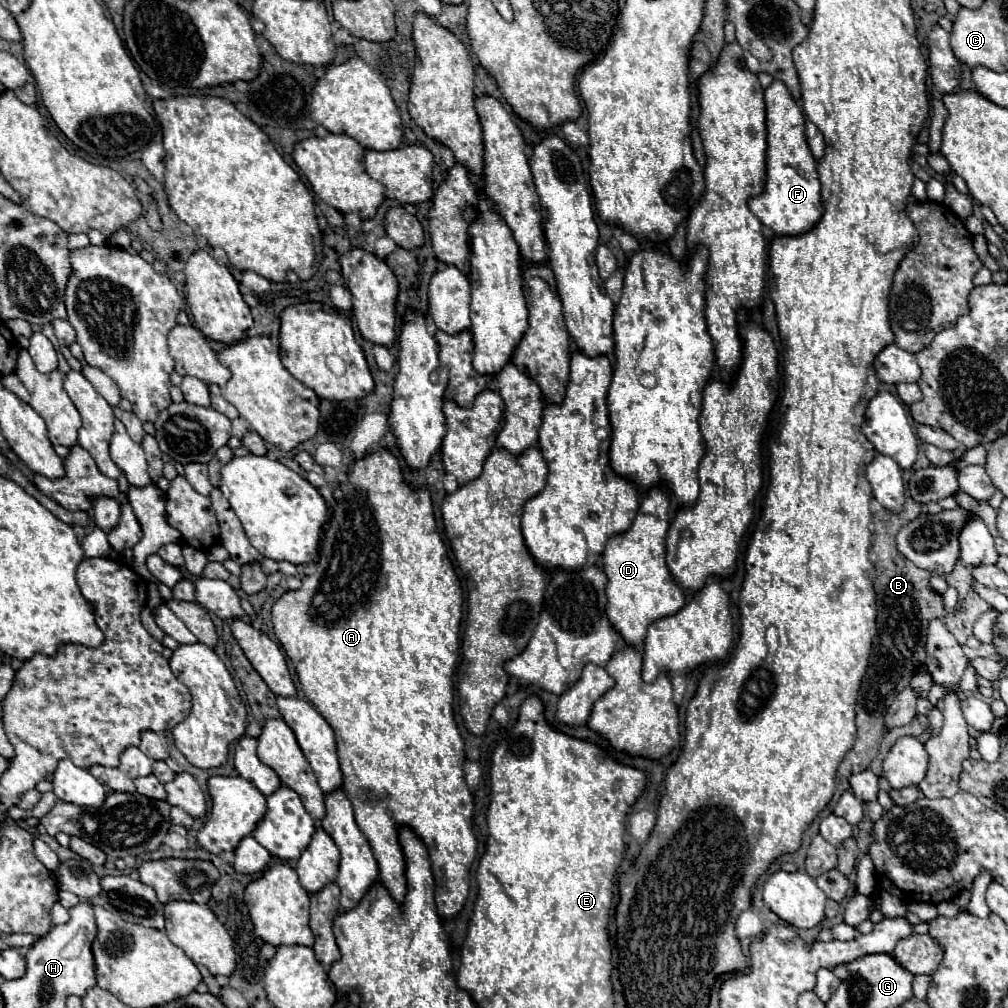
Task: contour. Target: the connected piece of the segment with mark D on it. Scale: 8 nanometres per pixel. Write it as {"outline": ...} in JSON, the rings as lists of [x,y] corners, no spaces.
{"outline":[[[651,488],[641,500],[633,526],[625,534],[613,536],[603,552],[603,572],[607,576],[605,612],[611,628],[621,634],[625,646],[643,646],[649,624],[677,614],[687,602],[683,590],[673,582],[665,564],[665,534],[671,520],[669,500],[671,496],[665,488]]]}

